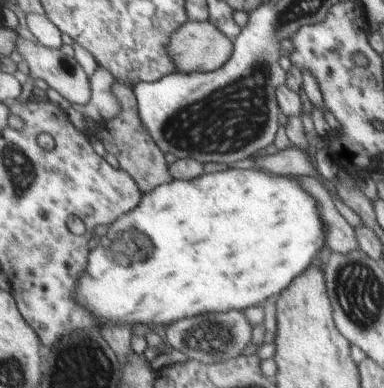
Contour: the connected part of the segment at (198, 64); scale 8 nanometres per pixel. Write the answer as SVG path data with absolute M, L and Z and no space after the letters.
M187 20L187 25L181 25L170 37L166 45L167 55L174 62L173 73L188 74L191 72L208 72L221 67L233 51L233 41L223 35L211 22L192 22Z

